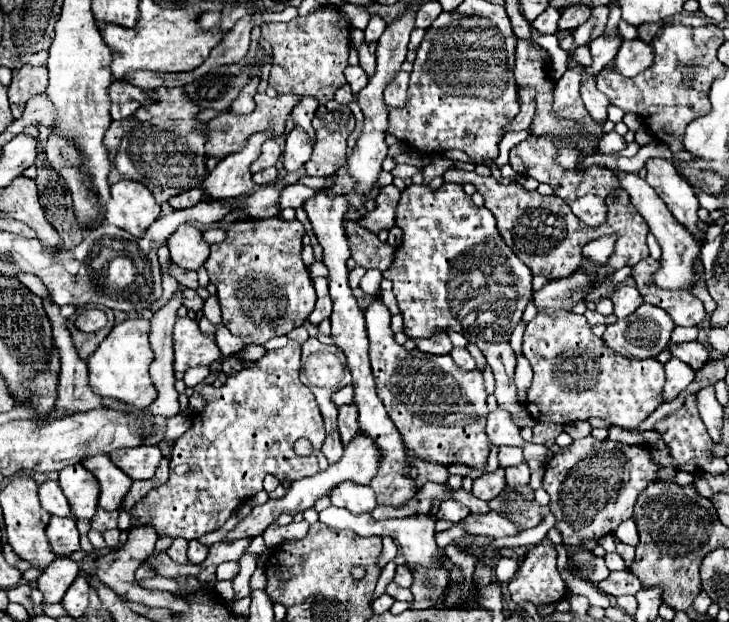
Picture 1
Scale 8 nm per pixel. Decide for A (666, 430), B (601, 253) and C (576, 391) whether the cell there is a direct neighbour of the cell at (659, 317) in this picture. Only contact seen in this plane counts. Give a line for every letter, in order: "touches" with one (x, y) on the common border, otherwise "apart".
A: apart
B: apart
C: touches (623, 354)

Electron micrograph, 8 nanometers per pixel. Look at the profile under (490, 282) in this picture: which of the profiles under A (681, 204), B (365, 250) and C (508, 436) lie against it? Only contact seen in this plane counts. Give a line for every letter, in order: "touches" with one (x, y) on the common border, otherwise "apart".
A: apart
B: touches (391, 262)
C: touches (510, 416)

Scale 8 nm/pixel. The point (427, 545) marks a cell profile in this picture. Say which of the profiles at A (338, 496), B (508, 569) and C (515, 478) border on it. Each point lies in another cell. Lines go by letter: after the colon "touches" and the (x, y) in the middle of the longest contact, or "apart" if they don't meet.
A: touches (349, 510)
B: apart
C: apart

